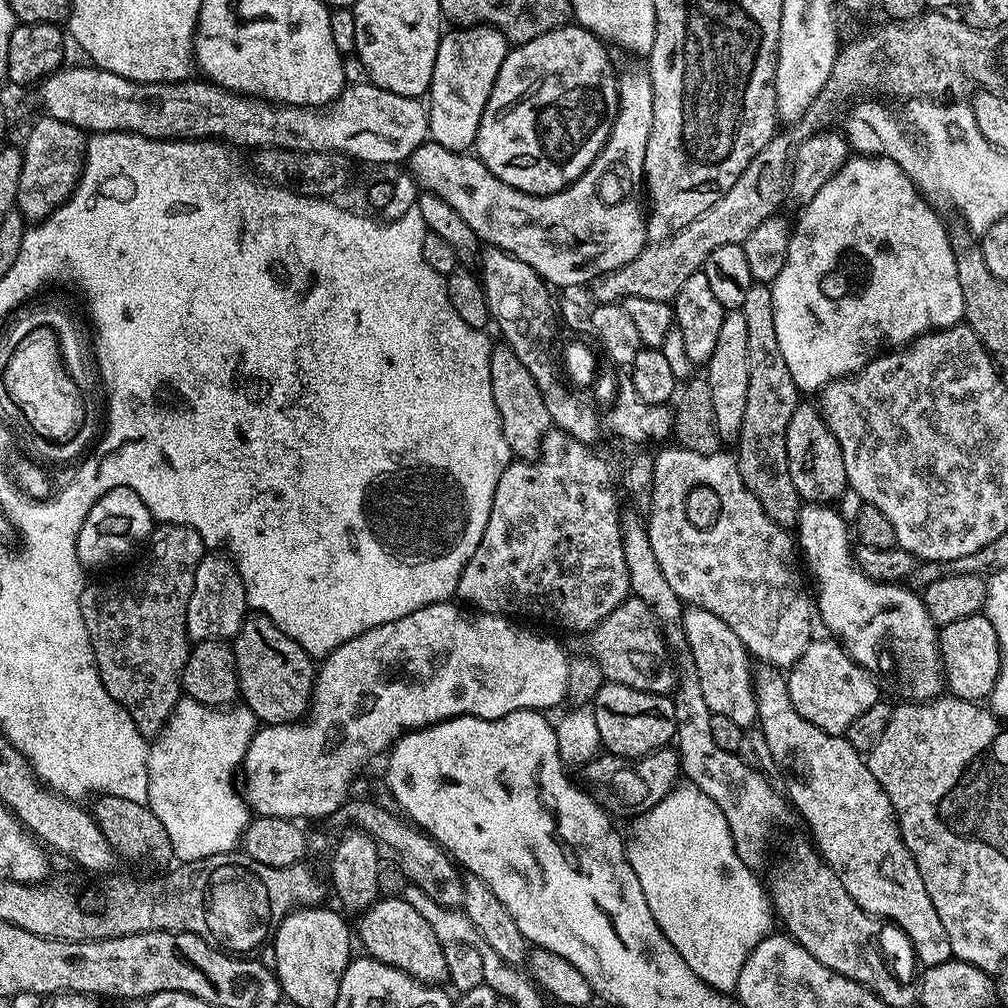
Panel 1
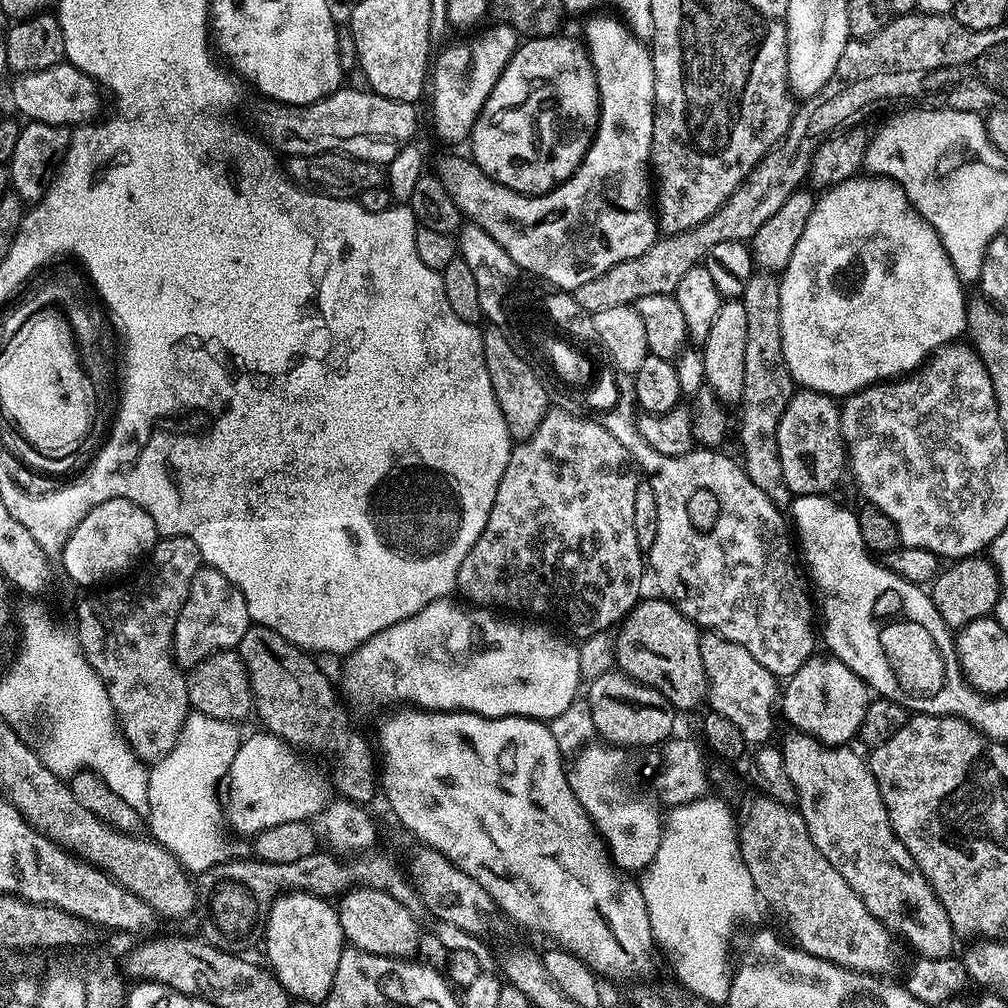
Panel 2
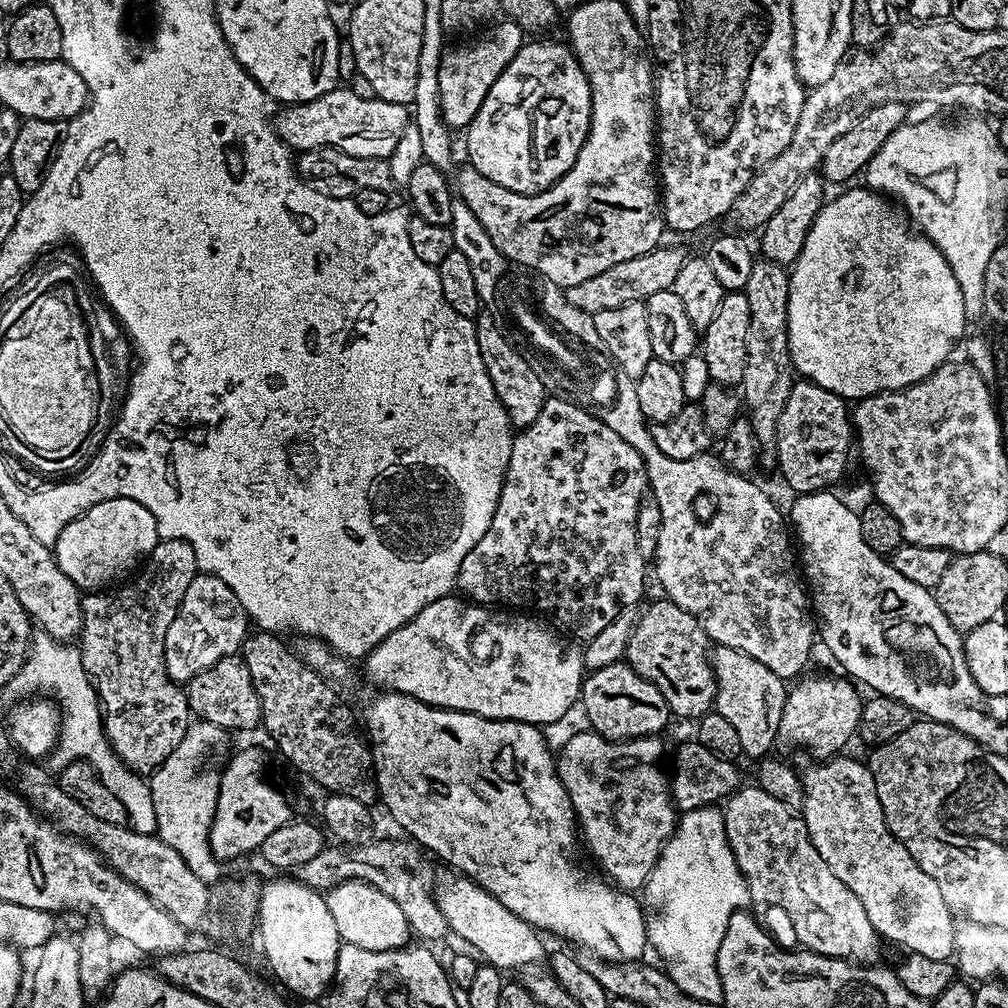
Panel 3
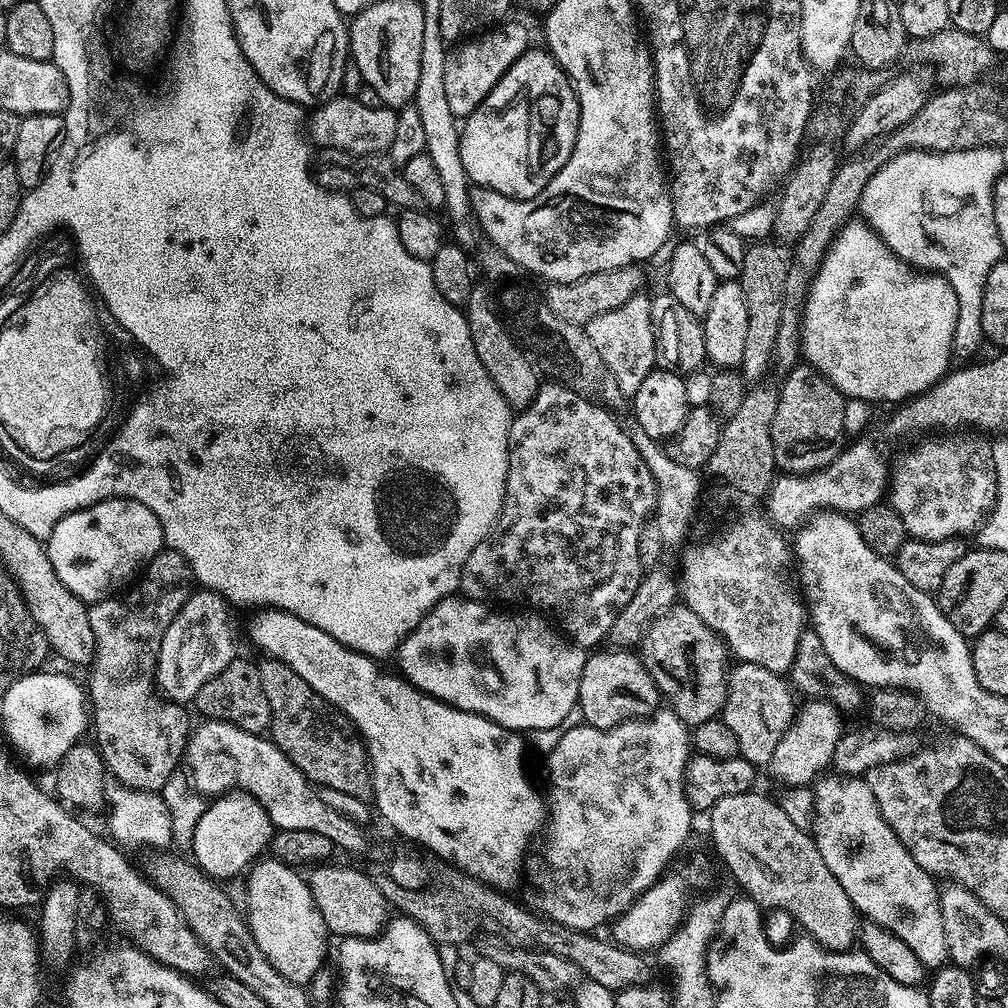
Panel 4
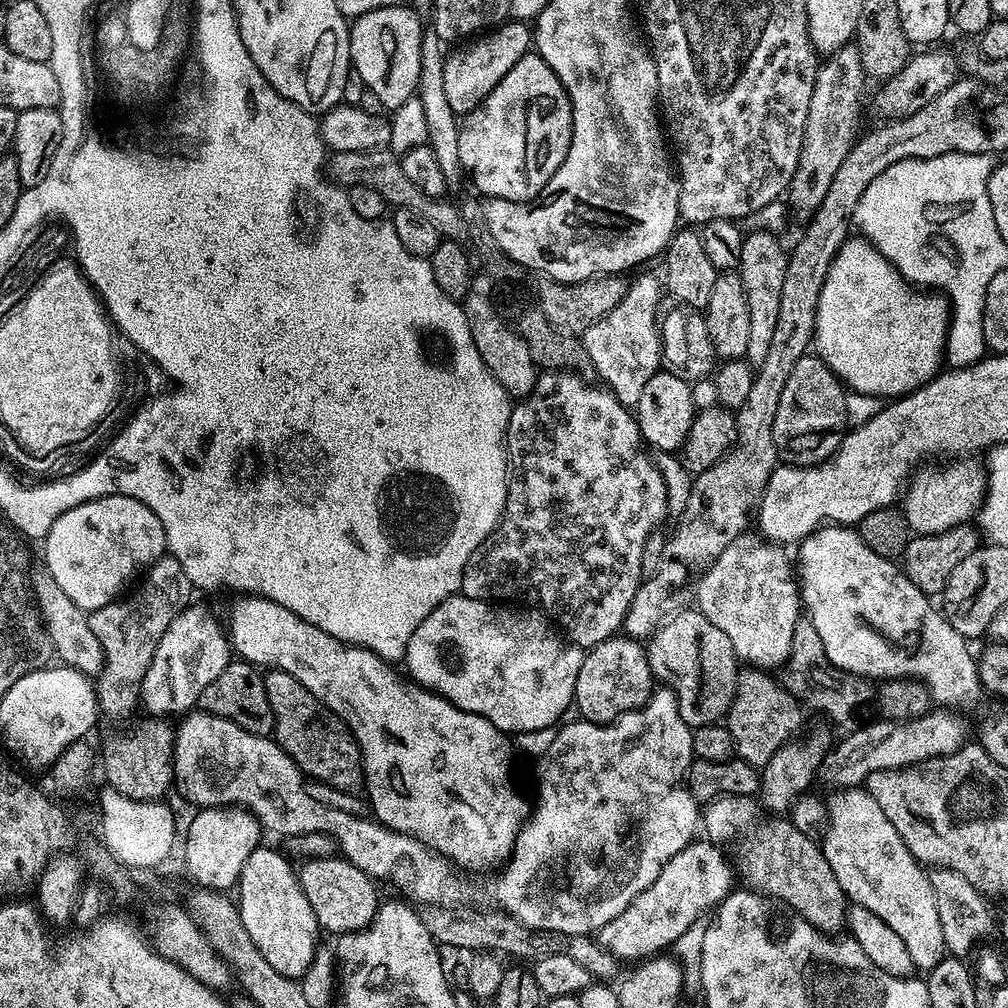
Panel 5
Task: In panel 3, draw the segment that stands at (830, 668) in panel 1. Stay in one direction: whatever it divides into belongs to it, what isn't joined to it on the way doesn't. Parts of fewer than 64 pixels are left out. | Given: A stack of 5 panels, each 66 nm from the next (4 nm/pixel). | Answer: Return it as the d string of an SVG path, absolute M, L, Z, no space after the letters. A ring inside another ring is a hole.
M843 675L807 676L797 679L787 689L779 739L789 740L800 748L809 748L816 755L813 757L832 758L844 750L851 736L857 735L862 696L856 693L857 685Z

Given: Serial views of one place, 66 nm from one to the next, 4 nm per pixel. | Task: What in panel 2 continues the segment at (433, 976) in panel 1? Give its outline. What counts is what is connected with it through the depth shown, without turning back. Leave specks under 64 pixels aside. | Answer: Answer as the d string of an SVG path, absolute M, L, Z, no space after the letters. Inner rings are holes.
M363 886L353 887L338 900L340 925L345 941L353 948L379 956L412 958L420 948L420 928L413 909L402 906L389 892L379 892Z

